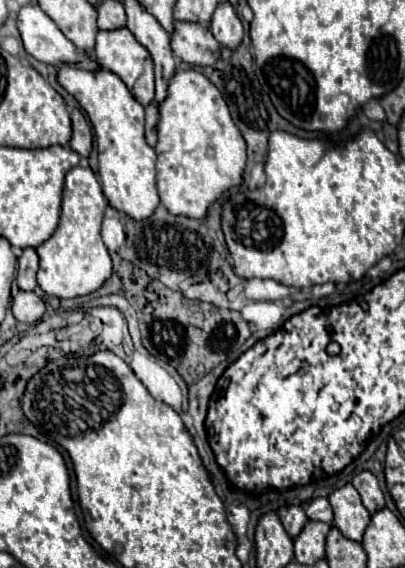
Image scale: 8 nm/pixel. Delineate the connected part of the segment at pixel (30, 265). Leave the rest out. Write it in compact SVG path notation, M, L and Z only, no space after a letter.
M24 249L22 257L18 259L18 285L22 291L34 291L36 289L38 273L38 255L34 249Z

